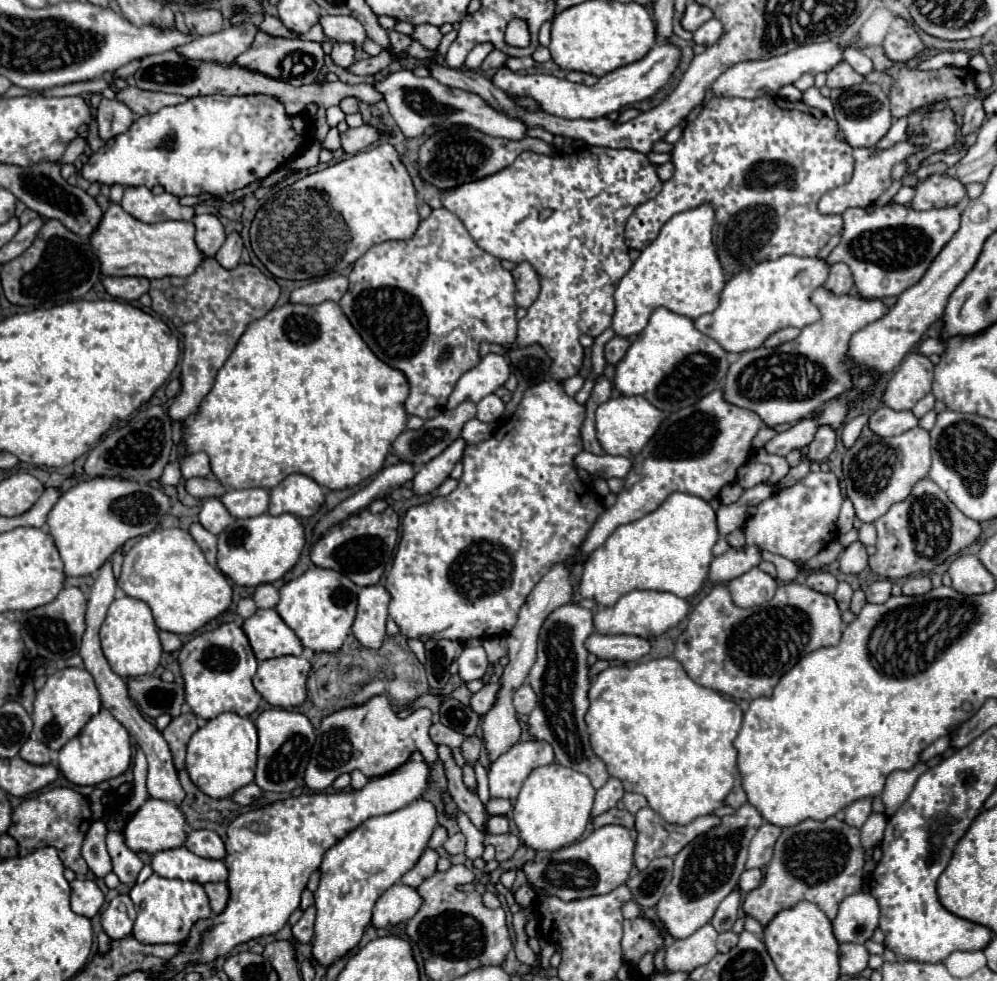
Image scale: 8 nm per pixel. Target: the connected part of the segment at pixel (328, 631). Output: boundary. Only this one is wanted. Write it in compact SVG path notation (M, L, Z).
M308 569L298 579L288 581L280 589L280 601L276 605L278 615L296 633L302 647L312 651L338 651L350 633L356 617L356 599L360 587L346 575L332 569Z

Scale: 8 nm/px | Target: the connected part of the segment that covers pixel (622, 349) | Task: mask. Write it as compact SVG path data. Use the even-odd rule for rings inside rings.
M614 337L606 343L606 361L610 365L616 365L616 361L620 361L620 357L624 357L624 353L628 351L630 341L624 337Z

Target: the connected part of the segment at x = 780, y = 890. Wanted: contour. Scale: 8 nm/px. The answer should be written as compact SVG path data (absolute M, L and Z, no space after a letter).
M836 817L826 821L802 821L796 827L782 829L774 845L774 857L766 865L764 879L746 895L742 909L762 925L768 925L776 913L790 909L800 901L810 901L818 905L828 919L834 919L840 903L862 889L862 865L864 849L860 845L858 829L848 827Z

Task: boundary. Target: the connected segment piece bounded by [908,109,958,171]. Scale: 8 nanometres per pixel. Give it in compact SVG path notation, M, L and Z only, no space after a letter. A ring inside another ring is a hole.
M922 109L916 115L910 115L910 143L924 143L926 149L914 157L908 159L910 171L918 169L920 159L924 159L930 153L944 151L950 145L958 143L958 127L954 125L954 113L952 109L946 111L930 111ZM920 131L926 131L922 137Z

